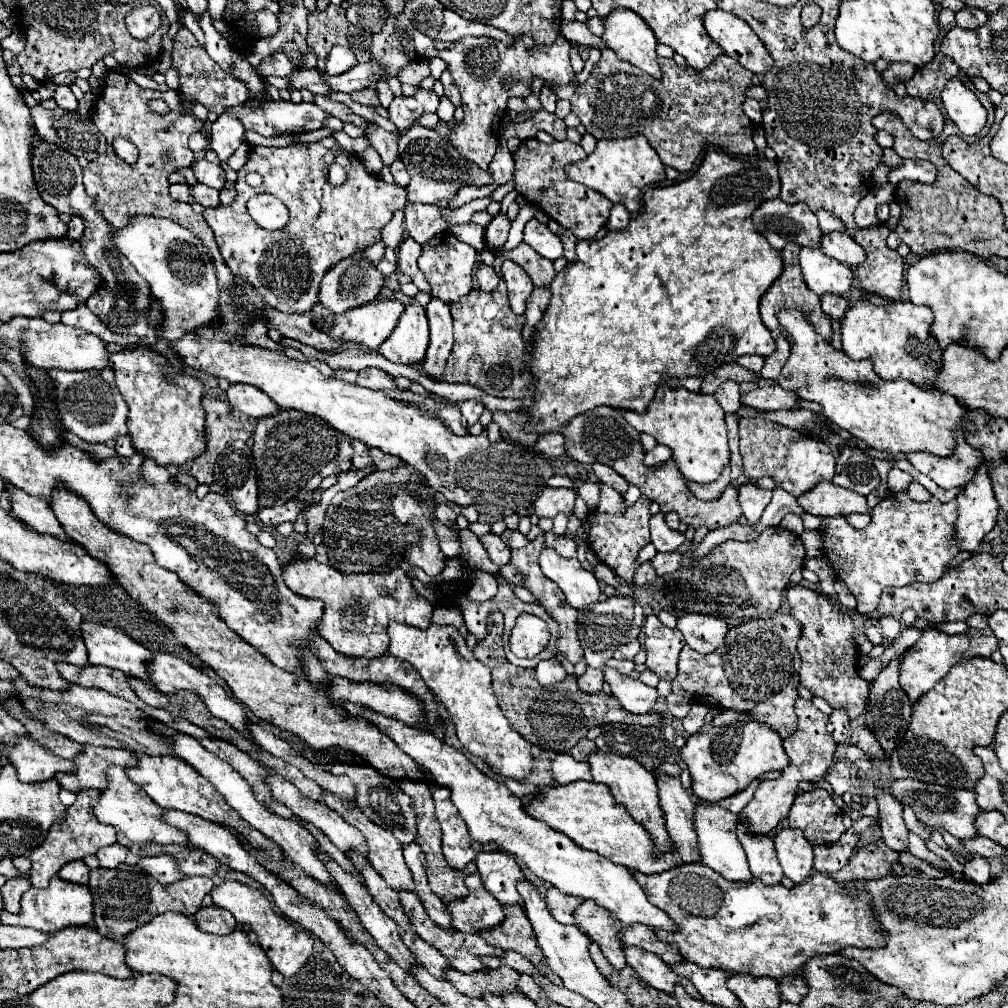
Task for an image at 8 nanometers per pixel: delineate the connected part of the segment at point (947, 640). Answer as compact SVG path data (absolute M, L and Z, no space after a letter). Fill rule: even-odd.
M925 630L923 636L917 640L917 644L913 648L909 648L901 660L901 670L899 670L899 684L903 688L903 692L909 696L909 702L915 704L923 694L927 694L941 678L945 678L945 674L949 672L949 668L965 658L991 658L991 654L999 648L997 638L991 632L977 632L973 636L969 634L943 634L939 630Z

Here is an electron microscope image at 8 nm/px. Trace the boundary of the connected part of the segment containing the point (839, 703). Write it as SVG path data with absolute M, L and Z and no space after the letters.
M791 586L787 588L787 602L791 606L791 616L801 622L801 638L797 644L799 656L803 660L801 664L801 684L813 694L823 698L825 702L829 702L833 708L843 708L849 716L849 720L855 720L863 710L865 710L865 702L867 702L867 694L869 694L869 682L865 678L861 678L859 674L859 650L853 642L853 620L847 612L843 612L837 604L831 604L831 600L819 592L813 592L809 588L803 586Z

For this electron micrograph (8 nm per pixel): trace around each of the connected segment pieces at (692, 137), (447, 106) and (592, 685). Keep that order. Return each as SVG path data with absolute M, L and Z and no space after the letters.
M601 48L599 52L601 58L595 62L589 80L585 84L579 84L571 98L573 114L579 116L581 124L595 140L629 138L629 136L643 134L653 146L653 150L659 154L661 162L679 172L689 172L695 166L695 160L707 148L719 148L733 156L737 154L749 156L755 152L755 144L751 140L753 124L751 120L747 120L747 116L741 110L741 104L745 100L745 90L751 84L753 74L747 72L737 60L731 60L729 56L723 54L705 72L697 72L691 66L679 66L673 58L659 58L663 78L655 94L655 78L645 74L641 68L635 68L633 64L617 58L617 54L609 48Z
M443 96L441 98L441 104L439 104L439 110L437 110L437 116L441 122L451 122L453 120L453 112L455 112L455 106Z
M587 666L585 674L583 674L583 676L577 676L577 684L579 684L579 688L581 688L583 692L595 694L595 692L599 692L601 686L603 686L603 672L599 672L597 668Z

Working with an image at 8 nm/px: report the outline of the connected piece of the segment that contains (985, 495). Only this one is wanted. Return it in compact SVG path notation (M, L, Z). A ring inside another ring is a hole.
M981 464L977 468L975 480L963 486L957 502L959 502L959 518L957 518L957 534L961 538L963 552L975 552L981 544L983 536L993 530L999 514L999 504L993 496L989 472L989 464Z

